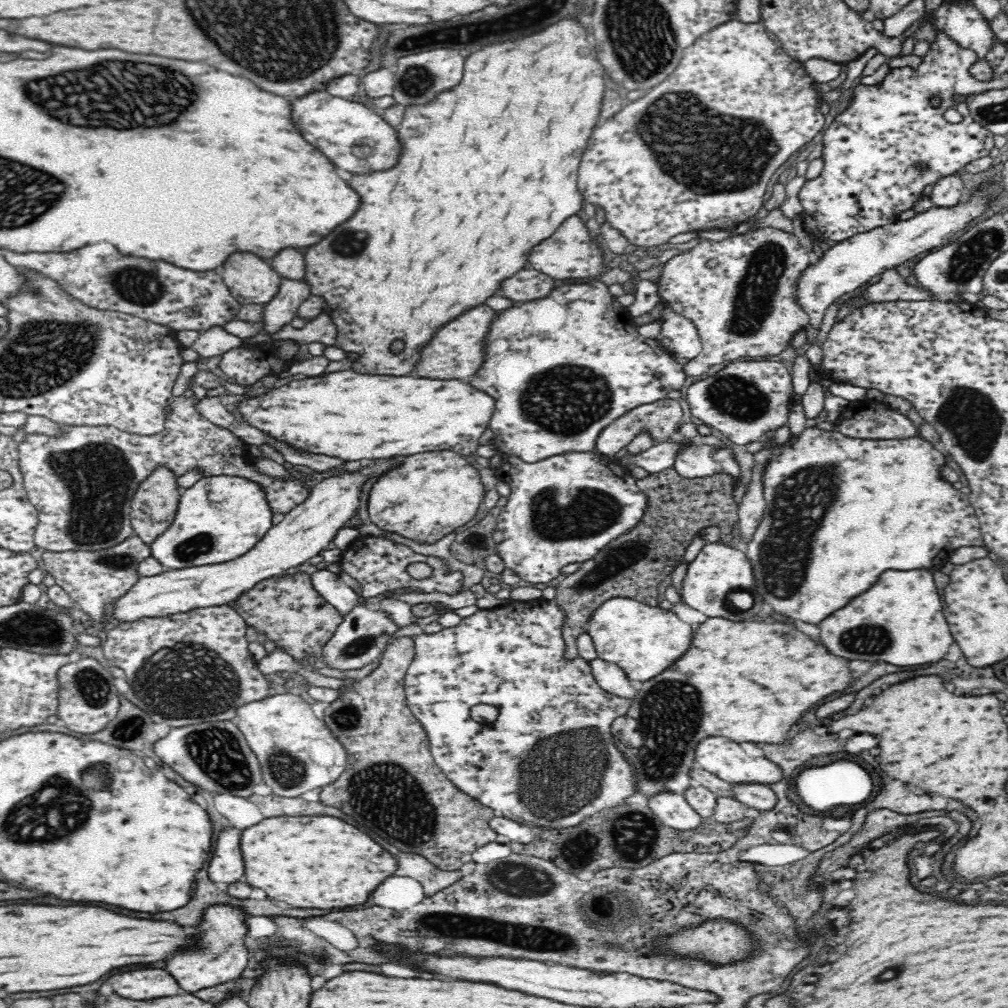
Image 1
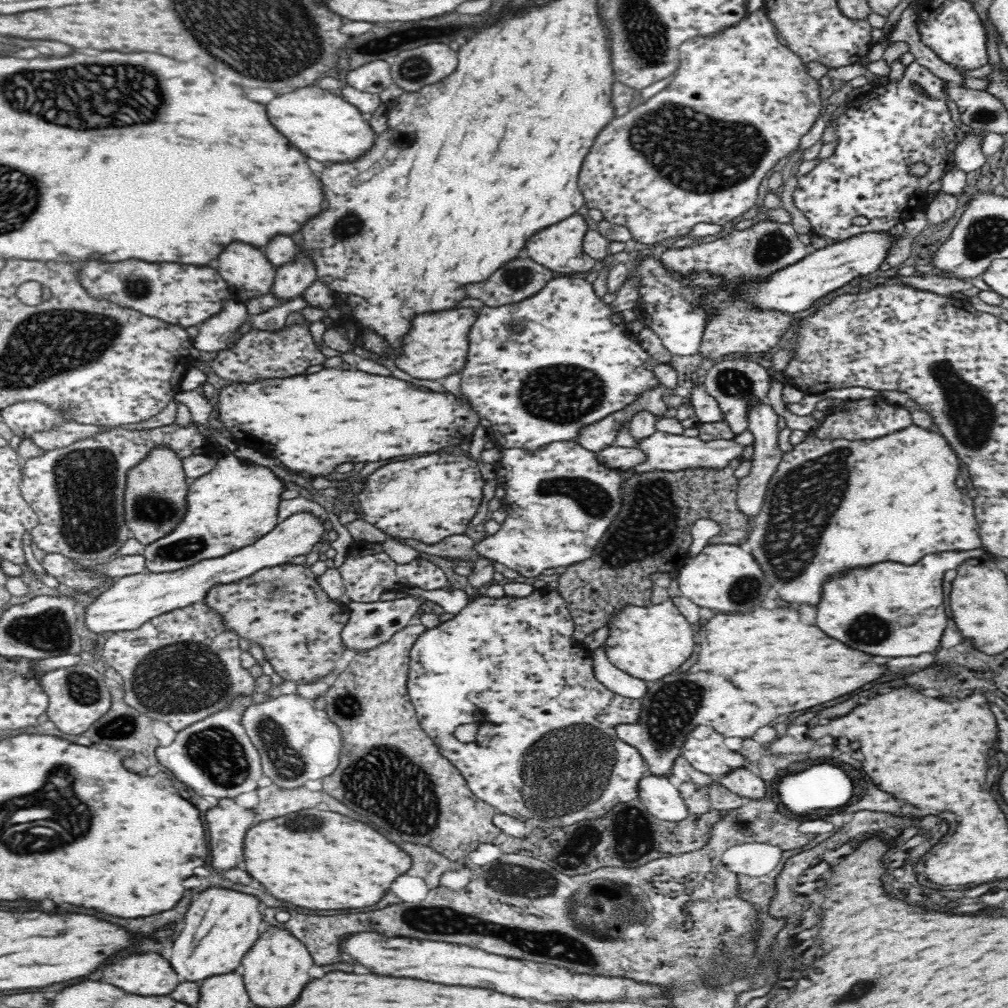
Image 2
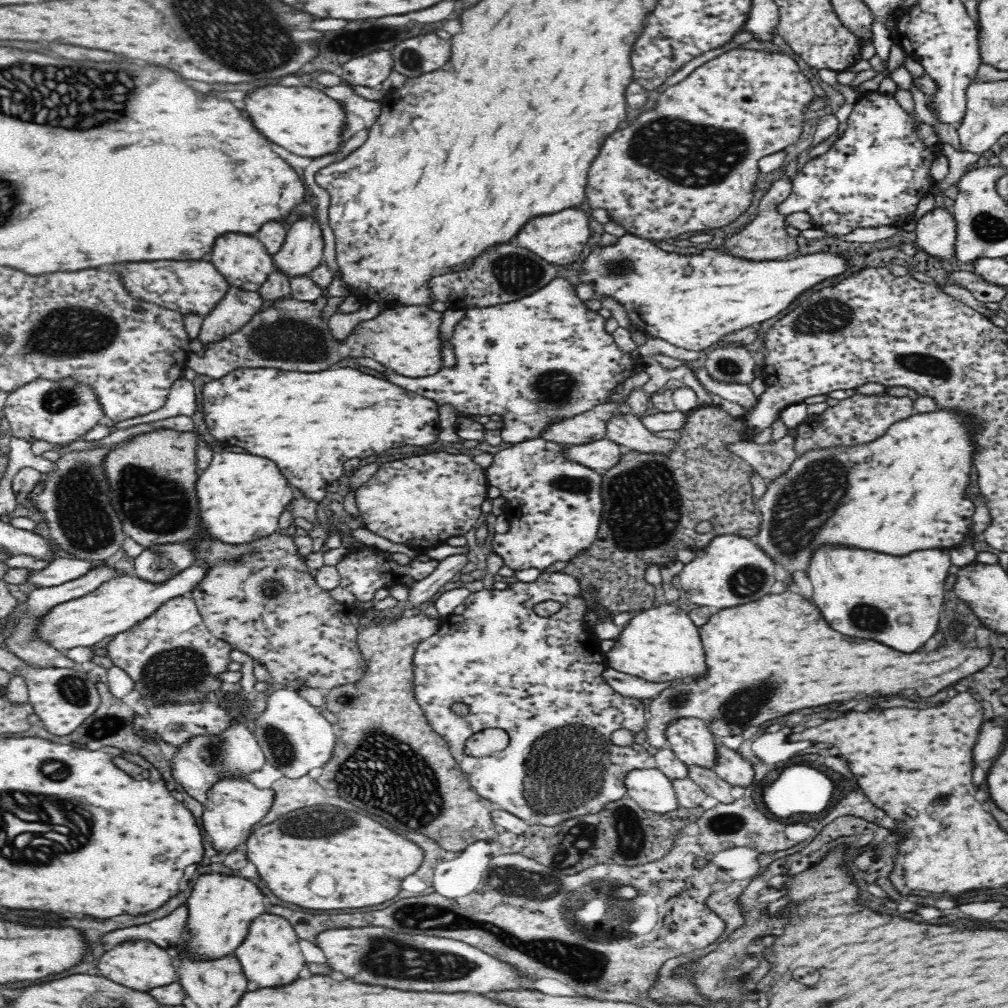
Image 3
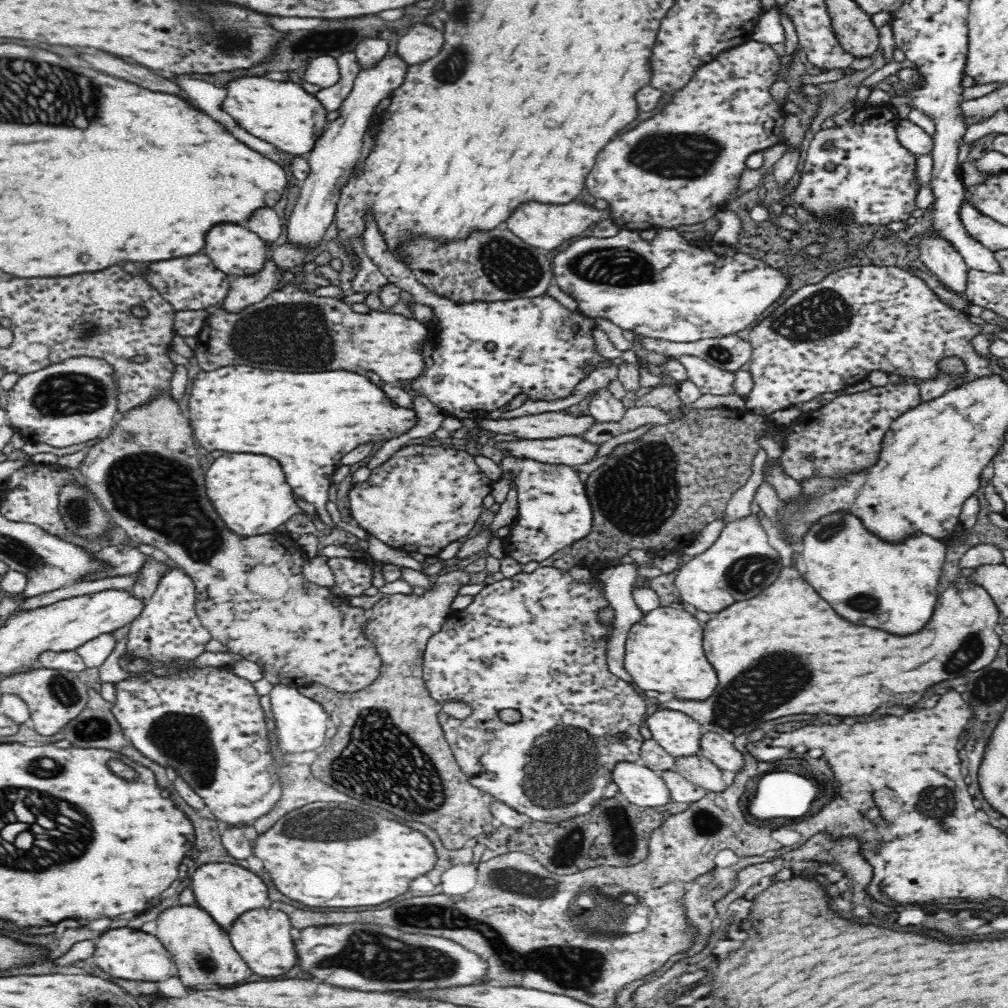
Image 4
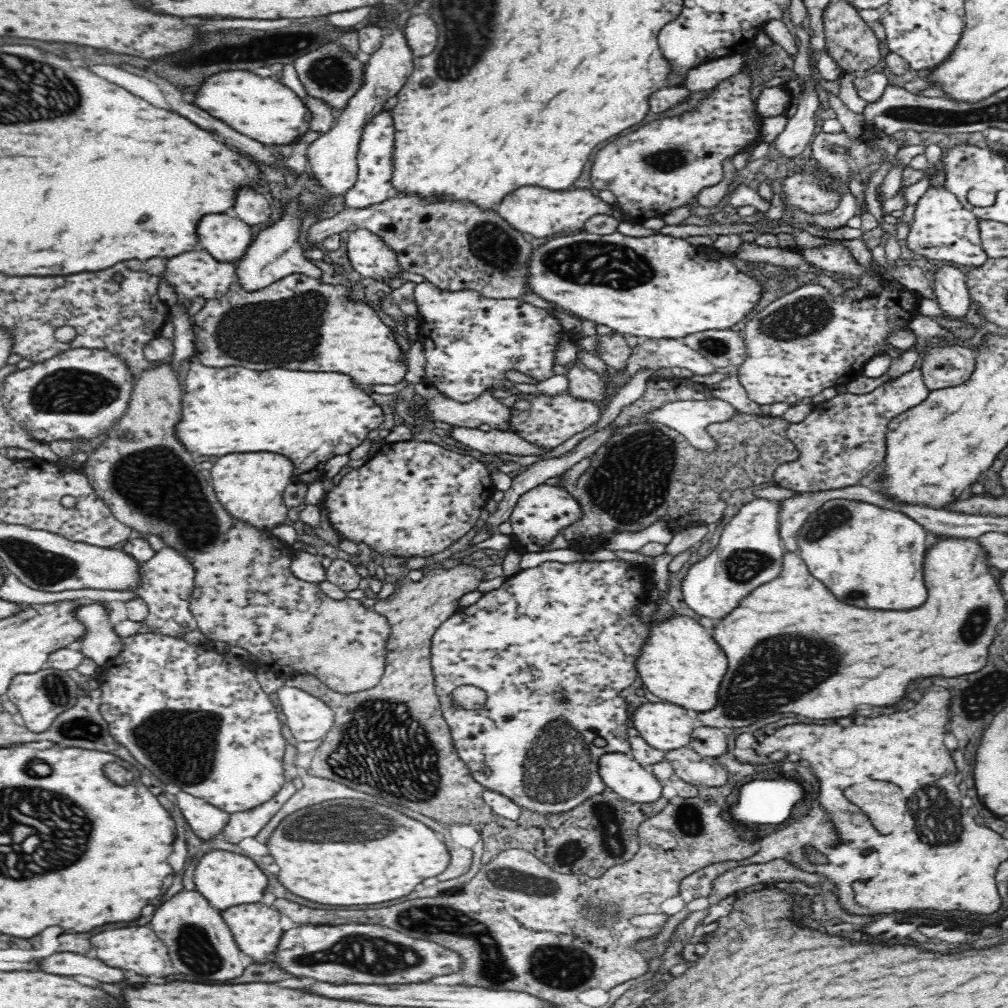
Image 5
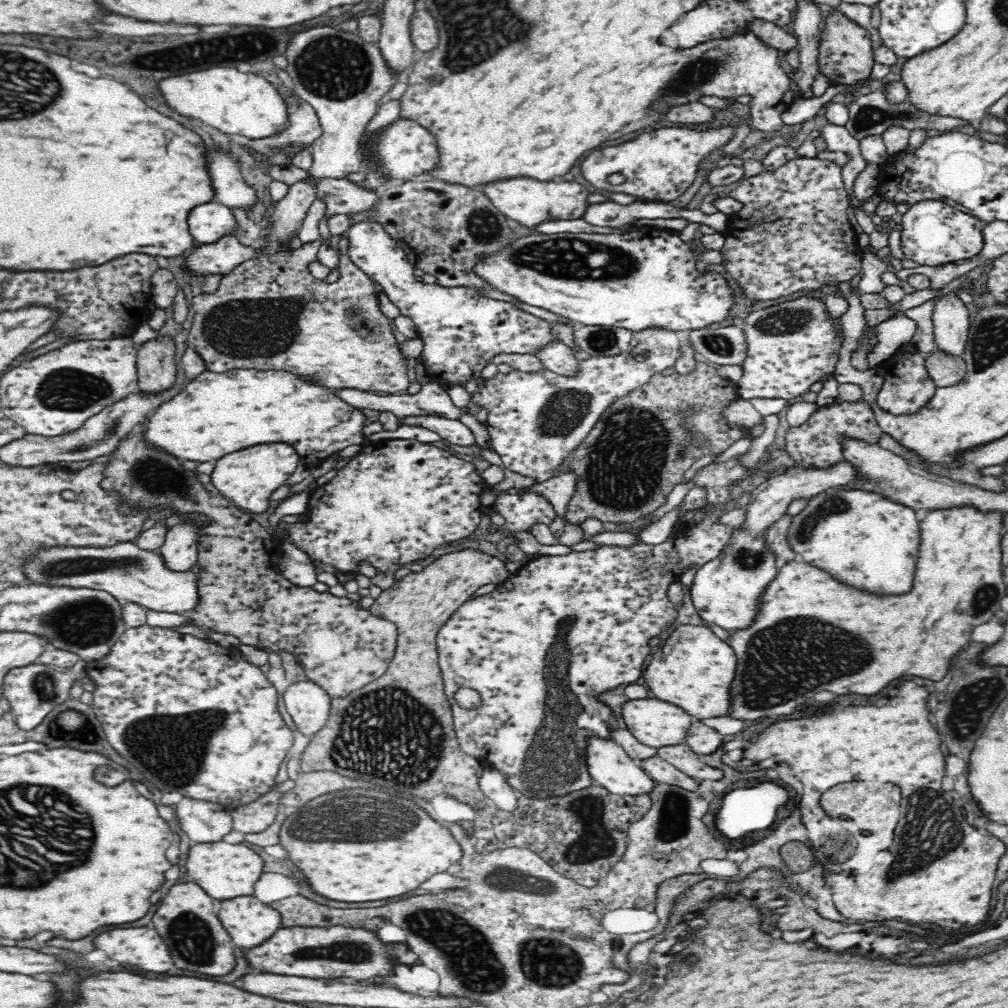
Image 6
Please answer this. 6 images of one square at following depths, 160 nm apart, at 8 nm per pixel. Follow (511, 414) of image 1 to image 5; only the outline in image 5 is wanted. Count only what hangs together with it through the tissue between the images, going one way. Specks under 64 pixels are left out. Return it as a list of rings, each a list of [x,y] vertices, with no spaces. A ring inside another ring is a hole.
[[[390,110],[379,112],[366,124],[358,148],[357,181],[353,188],[344,194],[345,206],[362,207],[379,204],[380,201],[394,196],[394,186],[391,179],[394,171],[394,150],[396,150],[394,133],[394,119]],[[367,228],[349,230],[347,255],[357,273],[389,285],[391,280],[403,271],[398,263],[398,255]],[[424,281],[416,284],[414,302],[417,306],[421,344],[426,358],[424,380],[433,384],[442,394],[468,403],[488,388],[504,388],[504,372],[520,370],[532,378],[546,380],[552,376],[554,352],[558,340],[566,331],[546,309],[532,306],[520,299],[494,299],[474,290],[441,291],[435,284]]]

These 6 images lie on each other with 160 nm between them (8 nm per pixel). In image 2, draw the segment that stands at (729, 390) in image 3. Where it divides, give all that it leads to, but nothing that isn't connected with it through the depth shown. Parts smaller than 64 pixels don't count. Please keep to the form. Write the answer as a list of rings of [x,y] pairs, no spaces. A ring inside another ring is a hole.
[[[757,403],[749,407],[746,412],[746,420],[748,421],[748,430],[754,435],[754,453],[751,459],[751,471],[748,476],[739,479],[737,488],[737,506],[739,509],[750,517],[758,514],[765,499],[765,494],[772,478],[776,472],[779,462],[782,460],[783,454],[778,449],[778,414],[774,411],[770,403]]]

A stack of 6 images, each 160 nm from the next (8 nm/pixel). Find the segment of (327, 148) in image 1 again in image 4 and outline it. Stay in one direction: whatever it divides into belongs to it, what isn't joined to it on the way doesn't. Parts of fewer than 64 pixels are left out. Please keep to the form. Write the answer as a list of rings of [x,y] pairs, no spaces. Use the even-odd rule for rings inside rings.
[[[246,76],[226,84],[226,98],[222,108],[242,126],[246,132],[266,140],[275,148],[294,156],[306,156],[321,135],[326,122],[326,112],[320,101],[298,83],[276,82],[260,76]]]

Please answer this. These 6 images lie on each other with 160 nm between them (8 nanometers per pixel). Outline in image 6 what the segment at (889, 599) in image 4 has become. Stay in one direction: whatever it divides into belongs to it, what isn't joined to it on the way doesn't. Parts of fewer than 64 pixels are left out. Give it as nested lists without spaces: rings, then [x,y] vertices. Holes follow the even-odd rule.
[[[834,487],[808,498],[806,506],[792,516],[786,541],[790,548],[801,556],[801,560],[830,572],[840,582],[866,588],[870,592],[904,594],[912,588],[912,578],[918,560],[920,527],[915,509],[909,506],[863,488],[846,490],[843,487]]]

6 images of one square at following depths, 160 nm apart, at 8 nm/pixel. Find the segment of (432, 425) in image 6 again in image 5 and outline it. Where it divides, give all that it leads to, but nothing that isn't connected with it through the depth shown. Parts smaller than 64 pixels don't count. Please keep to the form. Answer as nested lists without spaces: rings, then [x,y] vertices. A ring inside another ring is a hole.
[[[452,426],[448,428],[447,434],[457,442],[484,454],[506,452],[506,454],[518,454],[518,456],[534,456],[545,451],[510,431],[496,429],[482,431],[478,428]]]

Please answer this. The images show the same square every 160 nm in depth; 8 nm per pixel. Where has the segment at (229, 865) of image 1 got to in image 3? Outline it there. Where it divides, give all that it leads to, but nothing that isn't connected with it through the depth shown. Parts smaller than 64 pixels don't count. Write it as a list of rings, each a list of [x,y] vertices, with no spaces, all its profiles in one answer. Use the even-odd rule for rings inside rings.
[[[226,776],[219,780],[214,780],[212,786],[206,790],[207,801],[204,803],[204,828],[206,834],[210,836],[212,844],[219,852],[234,850],[246,842],[250,836],[250,828],[254,824],[261,824],[267,812],[272,808],[275,792],[272,787],[260,789],[250,781],[246,776]]]

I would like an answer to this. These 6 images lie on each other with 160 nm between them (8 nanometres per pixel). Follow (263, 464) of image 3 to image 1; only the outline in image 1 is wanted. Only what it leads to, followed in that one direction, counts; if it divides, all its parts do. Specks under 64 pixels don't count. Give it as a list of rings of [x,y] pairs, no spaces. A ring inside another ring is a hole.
[[[204,476],[193,486],[181,489],[178,510],[172,524],[154,542],[149,544],[150,554],[165,569],[186,568],[190,565],[226,562],[248,552],[272,528],[272,508],[266,500],[261,484],[241,476]]]

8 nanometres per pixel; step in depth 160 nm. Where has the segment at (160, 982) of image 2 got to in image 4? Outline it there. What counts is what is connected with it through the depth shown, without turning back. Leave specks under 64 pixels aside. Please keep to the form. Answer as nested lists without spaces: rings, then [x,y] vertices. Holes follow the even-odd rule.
[[[116,928],[104,932],[98,942],[96,942],[96,952],[94,952],[96,964],[118,978],[126,980],[168,980],[176,974],[176,968],[172,964],[172,958],[168,954],[167,948],[161,943],[161,940],[148,932],[142,930],[132,930],[132,928]]]

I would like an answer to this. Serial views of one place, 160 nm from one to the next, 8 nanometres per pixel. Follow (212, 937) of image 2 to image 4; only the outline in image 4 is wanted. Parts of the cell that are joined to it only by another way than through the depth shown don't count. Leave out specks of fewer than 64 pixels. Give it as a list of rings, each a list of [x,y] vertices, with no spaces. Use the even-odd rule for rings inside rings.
[[[206,862],[194,872],[192,876],[192,890],[194,902],[204,908],[224,929],[229,929],[236,916],[248,912],[252,908],[264,907],[265,900],[269,898],[269,888],[260,877],[246,867],[229,862]]]

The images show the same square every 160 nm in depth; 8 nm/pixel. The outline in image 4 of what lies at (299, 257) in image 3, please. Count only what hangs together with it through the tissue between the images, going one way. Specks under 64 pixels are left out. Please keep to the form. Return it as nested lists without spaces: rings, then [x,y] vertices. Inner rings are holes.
[[[394,45],[374,66],[361,70],[353,82],[350,94],[342,101],[339,116],[328,123],[313,148],[307,153],[308,176],[302,182],[298,202],[291,212],[287,226],[289,242],[303,244],[307,250],[314,250],[324,238],[324,232],[334,220],[342,190],[355,170],[362,153],[373,116],[378,116],[376,107],[381,100],[392,96],[405,79],[409,64],[397,53]]]

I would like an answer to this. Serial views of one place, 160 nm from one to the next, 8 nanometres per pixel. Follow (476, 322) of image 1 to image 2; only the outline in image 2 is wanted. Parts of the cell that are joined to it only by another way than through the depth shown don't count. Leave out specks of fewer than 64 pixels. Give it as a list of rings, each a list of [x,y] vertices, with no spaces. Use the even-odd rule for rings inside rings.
[[[472,307],[456,308],[446,312],[430,312],[422,316],[414,316],[410,334],[402,340],[402,352],[394,356],[394,364],[414,378],[438,380],[452,372],[460,372],[466,364],[468,350],[468,332],[476,320],[477,310]]]

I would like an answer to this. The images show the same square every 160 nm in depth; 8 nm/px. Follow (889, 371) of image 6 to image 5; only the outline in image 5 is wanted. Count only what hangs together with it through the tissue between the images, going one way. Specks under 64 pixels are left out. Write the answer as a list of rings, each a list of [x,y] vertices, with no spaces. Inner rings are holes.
[[[914,367],[897,379],[886,381],[870,393],[838,393],[832,400],[814,405],[813,411],[799,423],[789,423],[786,436],[798,449],[796,460],[781,464],[773,474],[773,480],[784,488],[796,492],[818,492],[858,485],[860,479],[873,471],[886,457],[886,430],[890,418],[918,406],[926,400],[931,390],[926,386],[921,367]]]

